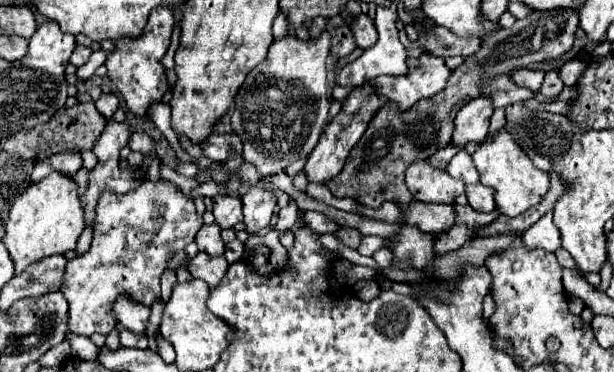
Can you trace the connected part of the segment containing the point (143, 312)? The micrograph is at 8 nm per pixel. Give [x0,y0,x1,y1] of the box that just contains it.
[113,297,149,333]

